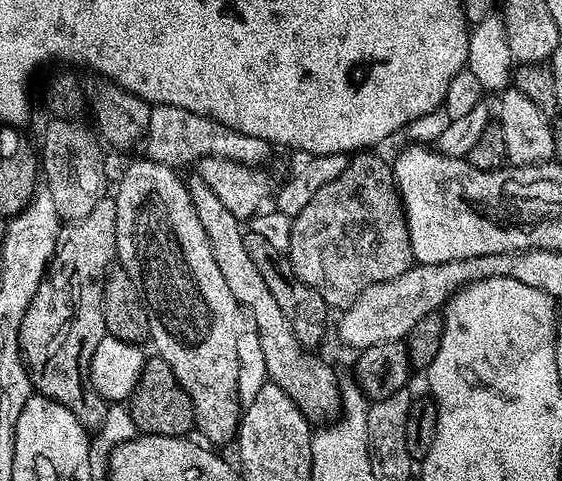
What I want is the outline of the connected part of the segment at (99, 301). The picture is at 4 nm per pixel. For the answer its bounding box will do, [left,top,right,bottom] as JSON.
[19,198,117,429]

